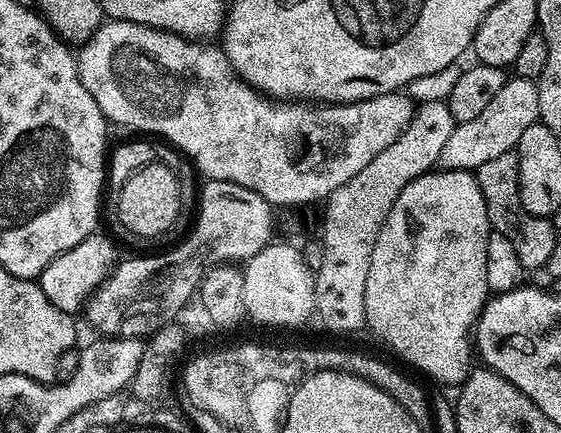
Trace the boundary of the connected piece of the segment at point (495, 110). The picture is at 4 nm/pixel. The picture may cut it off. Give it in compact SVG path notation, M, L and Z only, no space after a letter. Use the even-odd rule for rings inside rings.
M519 78L505 79L502 90L498 90L498 94L489 102L486 110L478 114L478 118L457 124L447 139L446 146L442 146L439 167L444 170L450 168L475 170L482 166L482 162L490 162L490 158L499 158L501 154L513 151L518 138L522 138L523 132L531 124L537 123L539 118L536 84Z

